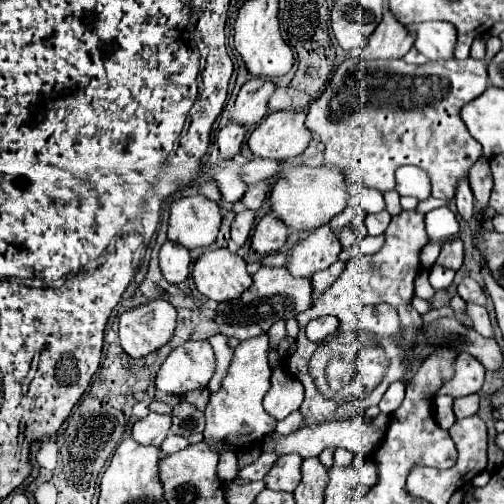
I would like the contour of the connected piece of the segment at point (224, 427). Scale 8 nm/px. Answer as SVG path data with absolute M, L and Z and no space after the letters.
M267 334L241 342L233 350L233 358L225 378L221 380L221 388L217 392L211 392L209 402L205 406L207 426L203 434L205 434L205 442L217 452L233 450L233 440L237 438L249 438L249 442L259 442L275 430L277 424L275 418L271 418L261 404L265 392L271 386L269 384L271 368L267 364L267 352L269 352Z

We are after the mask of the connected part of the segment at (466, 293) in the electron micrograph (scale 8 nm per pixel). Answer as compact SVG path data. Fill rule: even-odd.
M469 276L459 284L457 292L465 302L473 302L473 304L481 304L481 306L485 306L485 302L487 302L487 296L485 296L483 288Z

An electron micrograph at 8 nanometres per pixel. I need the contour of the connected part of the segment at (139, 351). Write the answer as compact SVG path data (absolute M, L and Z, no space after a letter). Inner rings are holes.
M153 300L119 318L119 342L127 356L139 360L165 346L175 330L177 312L169 302Z

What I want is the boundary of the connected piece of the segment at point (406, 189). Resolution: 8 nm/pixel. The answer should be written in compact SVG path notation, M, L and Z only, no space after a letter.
M401 166L397 170L397 186L395 190L401 196L413 196L417 200L427 200L431 196L429 176L417 166Z

